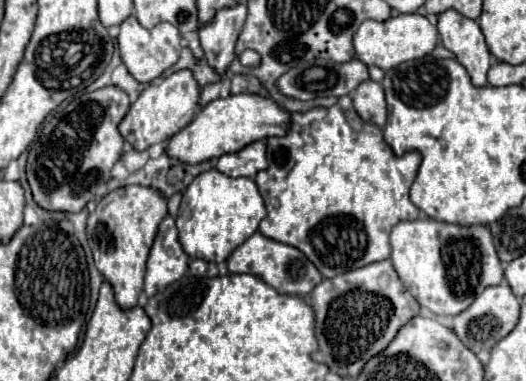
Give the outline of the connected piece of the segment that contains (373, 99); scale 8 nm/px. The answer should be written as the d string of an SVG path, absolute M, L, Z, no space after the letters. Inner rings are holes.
M366 81L360 83L358 89L354 91L354 109L358 115L378 127L384 127L386 123L386 101L384 101L384 91L382 85L376 81Z

